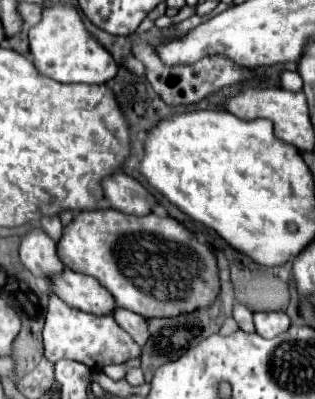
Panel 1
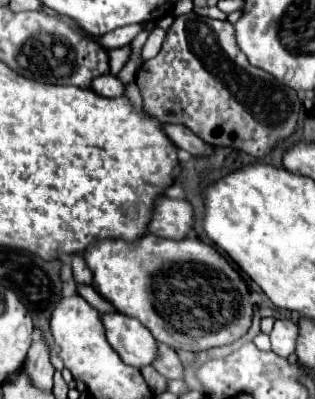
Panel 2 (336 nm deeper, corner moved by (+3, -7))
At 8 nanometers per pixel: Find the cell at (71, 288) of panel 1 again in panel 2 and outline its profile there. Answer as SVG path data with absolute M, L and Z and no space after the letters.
M122 313L102 315L106 327L106 339L120 355L120 359L136 369L152 365L158 357L158 341L138 321Z

